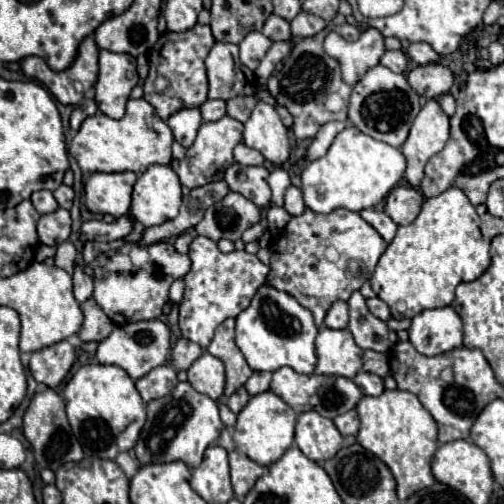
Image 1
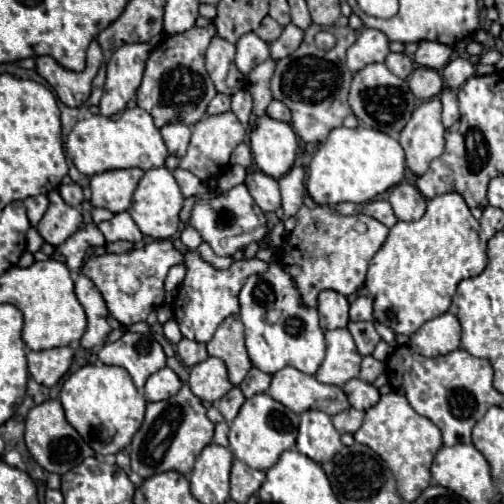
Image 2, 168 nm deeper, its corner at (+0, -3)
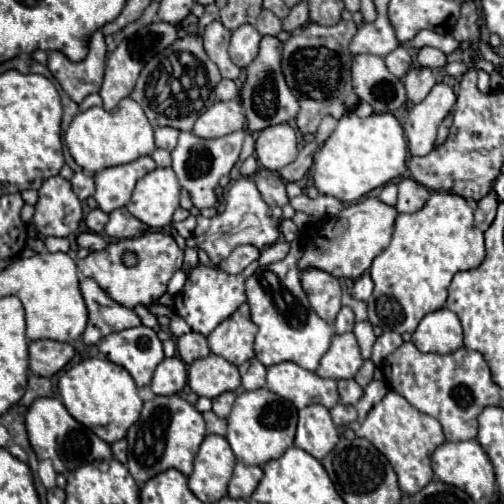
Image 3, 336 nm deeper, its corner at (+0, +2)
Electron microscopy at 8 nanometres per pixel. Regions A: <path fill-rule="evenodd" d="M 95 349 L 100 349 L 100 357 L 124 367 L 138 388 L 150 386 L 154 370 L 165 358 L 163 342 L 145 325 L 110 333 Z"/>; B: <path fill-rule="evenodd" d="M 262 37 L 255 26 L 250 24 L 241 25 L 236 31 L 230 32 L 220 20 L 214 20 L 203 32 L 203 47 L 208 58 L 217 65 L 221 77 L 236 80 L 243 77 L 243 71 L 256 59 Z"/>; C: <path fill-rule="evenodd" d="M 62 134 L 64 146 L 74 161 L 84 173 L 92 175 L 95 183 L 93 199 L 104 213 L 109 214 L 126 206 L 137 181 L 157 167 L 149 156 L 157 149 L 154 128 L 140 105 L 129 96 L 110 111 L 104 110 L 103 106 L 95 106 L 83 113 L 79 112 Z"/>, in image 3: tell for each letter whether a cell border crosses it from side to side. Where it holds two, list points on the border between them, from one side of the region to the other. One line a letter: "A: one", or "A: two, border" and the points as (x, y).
A: one
B: two, border (231, 32), (227, 50), (230, 59), (242, 72)
C: two, border (148, 155), (143, 154), (130, 162), (102, 168), (92, 175)

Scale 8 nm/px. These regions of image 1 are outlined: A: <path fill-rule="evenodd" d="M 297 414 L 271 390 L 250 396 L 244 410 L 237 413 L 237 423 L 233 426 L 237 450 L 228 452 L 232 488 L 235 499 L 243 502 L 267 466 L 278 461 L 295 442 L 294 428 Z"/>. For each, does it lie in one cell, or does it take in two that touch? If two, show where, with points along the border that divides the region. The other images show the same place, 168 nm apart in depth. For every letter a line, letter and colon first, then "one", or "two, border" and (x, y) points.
A: two, border (236, 450), (245, 452), (256, 462), (266, 466)

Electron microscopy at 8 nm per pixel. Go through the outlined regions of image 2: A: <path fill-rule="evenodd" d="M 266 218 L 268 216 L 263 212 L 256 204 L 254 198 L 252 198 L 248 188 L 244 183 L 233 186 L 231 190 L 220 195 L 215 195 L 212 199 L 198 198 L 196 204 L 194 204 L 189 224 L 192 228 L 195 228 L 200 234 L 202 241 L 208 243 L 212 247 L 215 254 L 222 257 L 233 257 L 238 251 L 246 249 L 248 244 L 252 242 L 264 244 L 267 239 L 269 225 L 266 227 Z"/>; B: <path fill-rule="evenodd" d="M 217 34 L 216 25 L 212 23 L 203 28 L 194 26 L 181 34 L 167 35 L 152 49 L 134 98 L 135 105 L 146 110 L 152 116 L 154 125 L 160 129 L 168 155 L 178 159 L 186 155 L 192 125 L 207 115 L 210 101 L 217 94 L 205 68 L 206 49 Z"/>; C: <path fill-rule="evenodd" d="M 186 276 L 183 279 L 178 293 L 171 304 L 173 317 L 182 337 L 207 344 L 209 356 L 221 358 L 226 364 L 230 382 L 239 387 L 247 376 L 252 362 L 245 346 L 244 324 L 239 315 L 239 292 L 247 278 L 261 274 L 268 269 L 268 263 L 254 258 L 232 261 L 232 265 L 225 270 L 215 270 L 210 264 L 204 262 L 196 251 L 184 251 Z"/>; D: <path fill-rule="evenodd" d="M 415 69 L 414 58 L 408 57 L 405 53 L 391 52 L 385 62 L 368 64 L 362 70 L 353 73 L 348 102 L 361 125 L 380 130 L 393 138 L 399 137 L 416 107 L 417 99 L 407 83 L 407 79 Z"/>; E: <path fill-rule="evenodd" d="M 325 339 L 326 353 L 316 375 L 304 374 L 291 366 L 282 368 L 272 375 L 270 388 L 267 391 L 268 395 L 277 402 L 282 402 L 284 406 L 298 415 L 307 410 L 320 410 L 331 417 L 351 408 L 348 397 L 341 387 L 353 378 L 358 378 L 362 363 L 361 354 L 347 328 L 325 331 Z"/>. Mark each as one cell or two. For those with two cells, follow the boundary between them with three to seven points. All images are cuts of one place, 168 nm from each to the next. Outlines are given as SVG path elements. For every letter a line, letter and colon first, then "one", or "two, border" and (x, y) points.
A: one
B: two, border (190, 127), (178, 121), (173, 121), (159, 128)
C: two, border (237, 316), (234, 314), (228, 315), (217, 326), (207, 343)
D: two, border (383, 62), (396, 76), (406, 79)
E: two, border (315, 375), (314, 377), (322, 383), (341, 386)

